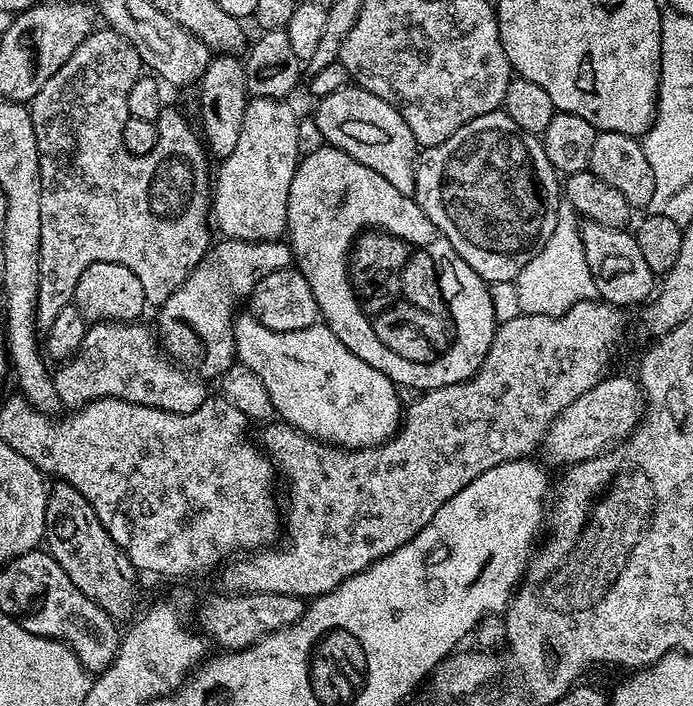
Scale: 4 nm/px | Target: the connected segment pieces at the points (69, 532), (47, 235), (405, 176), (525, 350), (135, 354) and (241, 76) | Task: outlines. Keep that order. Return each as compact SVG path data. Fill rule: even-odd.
M56 482L51 485L46 506L43 543L46 551L70 574L70 582L86 594L110 618L117 622L131 621L136 612L136 576L138 569L132 565L127 551L116 545L106 525L100 521L101 513L73 484Z
M52 100L52 108L48 108L48 112L44 112L44 116L40 116L40 112L31 113L34 122L34 138L38 138L38 158L40 159L40 177L42 178L42 238L40 239L40 257L38 258L37 325L41 329L47 330L54 322L54 318L58 318L58 313L66 305L73 303L78 278L82 278L82 270L86 270L86 266L90 266L94 262L114 262L118 266L126 266L126 270L134 270L134 274L138 274L138 282L142 282L145 301L153 306L164 304L166 298L170 298L170 294L174 294L174 290L178 290L178 286L182 286L182 282L186 282L186 278L195 270L198 262L206 255L210 247L210 239L208 240L208 224L210 228L209 157L199 133L194 132L189 122L176 109L166 106L156 121L157 145L150 150L150 153L145 156L131 156L124 148L116 148L116 152L112 152L112 164L108 164L108 160L104 160L104 152L100 152L100 144L104 144L104 140L100 140L100 112L96 112L96 116L92 116L92 112L88 112L88 116L84 116L84 120L80 120L80 112L64 112L64 116L60 116L60 100ZM72 124L76 124L76 140L72 140Z
M359 86L334 90L334 94L319 97L317 104L320 105L314 119L318 130L322 130L325 145L342 149L362 166L370 166L374 174L382 174L394 190L415 197L418 145L414 134L410 134L410 126L406 126L394 106Z
M595 298L593 300L580 301L561 316L543 316L542 314L521 314L505 324L499 325L490 342L490 350L482 362L480 369L469 380L463 380L450 386L441 388L427 389L412 405L405 407L402 412L400 427L396 429L395 436L385 444L376 444L372 448L337 448L334 444L325 444L323 440L313 440L311 436L306 435L302 430L283 422L268 424L264 428L264 444L262 448L265 453L274 461L277 473L288 483L288 508L286 504L286 536L288 532L288 541L281 548L269 546L263 550L253 551L251 554L241 555L233 559L231 563L223 569L224 580L228 584L233 584L233 589L240 592L273 592L274 594L290 594L301 598L315 598L334 590L346 578L366 570L374 562L386 558L394 550L406 546L422 526L426 526L458 494L458 490L466 490L478 474L486 474L486 470L494 470L494 466L502 466L502 462L511 460L523 460L533 455L532 451L541 447L544 435L547 434L548 428L574 402L574 398L582 398L586 390L590 390L600 380L604 379L609 371L608 363L612 360L612 355L616 352L616 343L624 336L624 316L625 309L613 307L613 305L604 303L603 300Z
M96 322L82 338L80 348L55 369L52 381L65 409L75 410L89 400L114 398L145 404L167 412L190 414L210 395L191 371L176 364L156 345L157 337L144 322Z
M216 54L209 59L204 75L198 81L200 88L200 124L202 129L202 138L206 143L207 149L211 155L216 158L223 158L234 154L234 146L238 143L238 137L242 135L242 122L246 118L246 106L250 99L250 93L246 86L246 74L241 57L236 54Z

